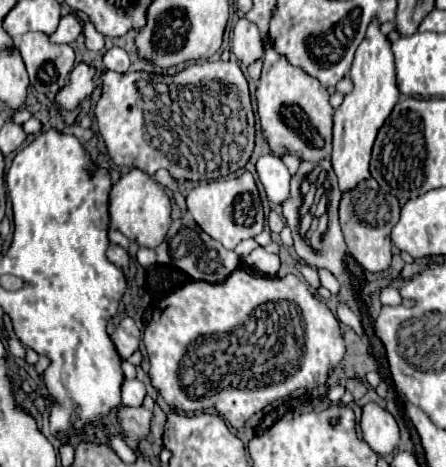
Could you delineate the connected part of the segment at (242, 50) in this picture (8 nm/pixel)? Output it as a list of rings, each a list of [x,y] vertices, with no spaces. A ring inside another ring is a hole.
[[[240,18],[238,24],[234,26],[232,52],[244,66],[250,66],[252,62],[256,62],[264,56],[264,42],[260,38],[260,32],[246,18]]]

